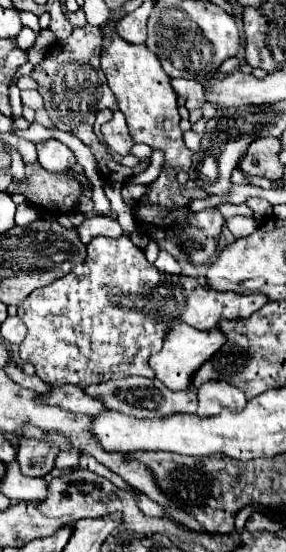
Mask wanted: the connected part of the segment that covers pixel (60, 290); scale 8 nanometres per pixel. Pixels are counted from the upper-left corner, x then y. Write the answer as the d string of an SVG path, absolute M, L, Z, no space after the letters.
M106 182L104 192L110 201L111 209L117 213L117 220L124 233L119 239L97 237L87 245L87 259L71 273L53 281L47 287L35 289L19 305L19 319L27 327L27 337L19 345L19 357L25 363L33 363L37 375L51 385L79 385L87 387L91 383L101 383L109 379L123 379L129 375L153 377L149 367L149 355L157 353L163 347L163 337L177 323L187 323L195 329L217 329L223 319L247 319L259 311L269 299L263 293L239 295L233 291L213 291L197 283L197 279L187 275L169 275L159 271L145 259L145 253L131 243L129 234L136 231L132 208L121 196L123 184Z

